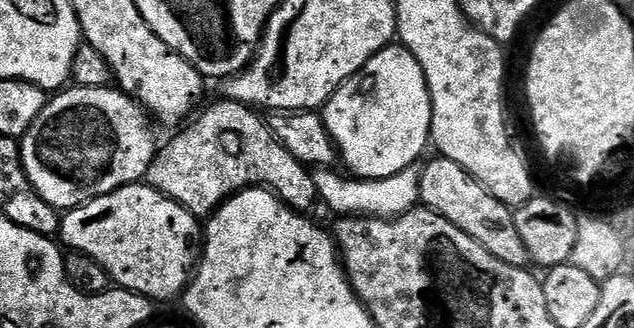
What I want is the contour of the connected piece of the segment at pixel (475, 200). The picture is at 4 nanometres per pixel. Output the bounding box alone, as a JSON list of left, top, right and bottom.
[419,158,529,268]

